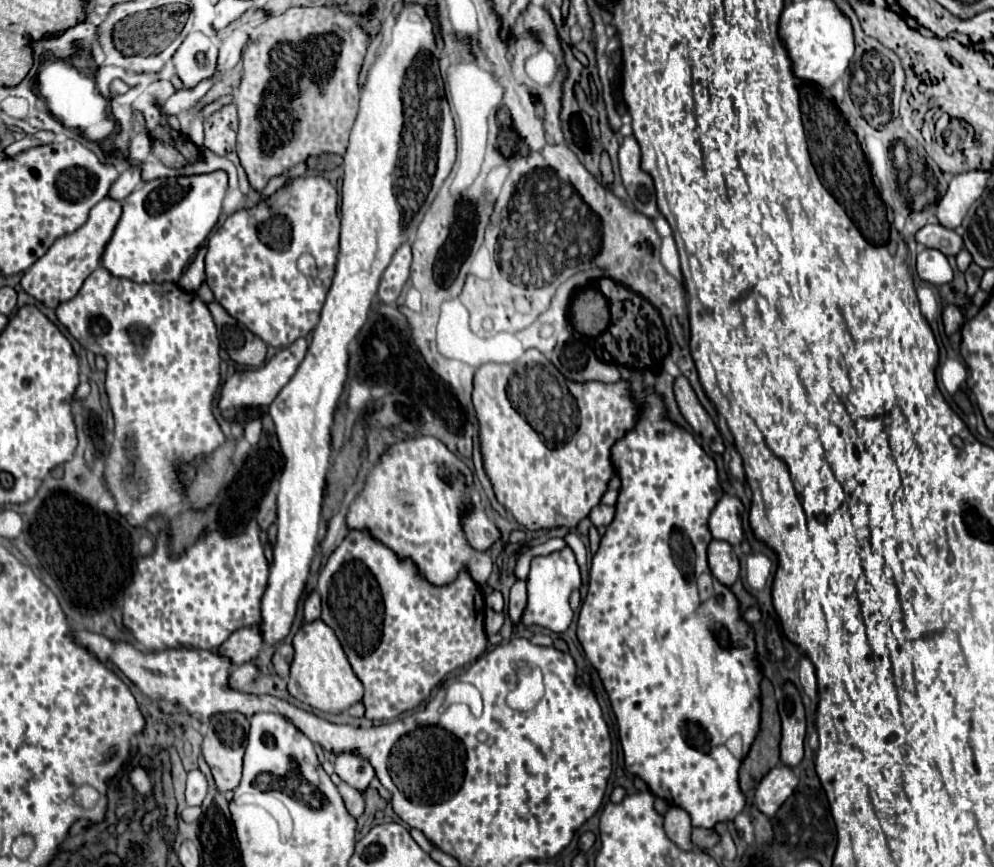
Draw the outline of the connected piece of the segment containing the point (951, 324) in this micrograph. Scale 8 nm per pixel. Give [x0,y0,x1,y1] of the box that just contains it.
[943,305,963,336]

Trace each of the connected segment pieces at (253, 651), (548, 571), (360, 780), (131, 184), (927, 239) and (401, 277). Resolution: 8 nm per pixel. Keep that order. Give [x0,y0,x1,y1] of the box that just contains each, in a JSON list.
[[219,625,263,665],[523,547,581,633],[335,753,375,791],[109,165,141,201],[915,223,963,255],[379,243,413,303]]

